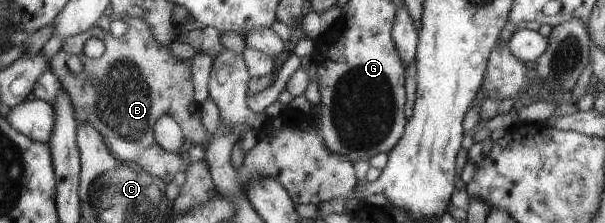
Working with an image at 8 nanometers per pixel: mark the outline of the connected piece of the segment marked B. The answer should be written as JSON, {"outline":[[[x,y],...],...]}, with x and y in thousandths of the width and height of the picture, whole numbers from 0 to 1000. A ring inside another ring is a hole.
{"outline":[[[231,72],[215,76],[210,85],[213,117],[210,143],[200,166],[188,166],[180,139],[172,139],[162,117],[154,117],[127,157],[112,166],[106,184],[106,202],[99,233],[84,269],[84,314],[93,327],[96,354],[102,363],[102,386],[122,471],[127,552],[149,552],[155,561],[159,583],[172,614],[179,668],[192,713],[198,722],[218,722],[231,731],[243,776],[268,803],[279,825],[288,785],[294,771],[309,780],[311,758],[317,740],[317,704],[314,704],[314,659],[319,650],[340,650],[350,623],[349,578],[337,556],[336,471],[324,453],[322,377],[319,372],[319,305],[316,269],[311,256],[298,265],[284,238],[284,197],[264,193],[256,166],[251,121],[233,85]],[[155,166],[169,184],[174,202],[174,229],[167,256],[152,265],[139,238],[139,202],[142,184]],[[124,247],[137,287],[137,318],[119,327],[112,300],[112,265]],[[271,516],[288,525],[301,583],[304,587],[304,650],[301,650],[299,686],[281,686],[273,677],[261,632],[258,632],[258,596],[255,570],[261,552],[261,534]]]}

